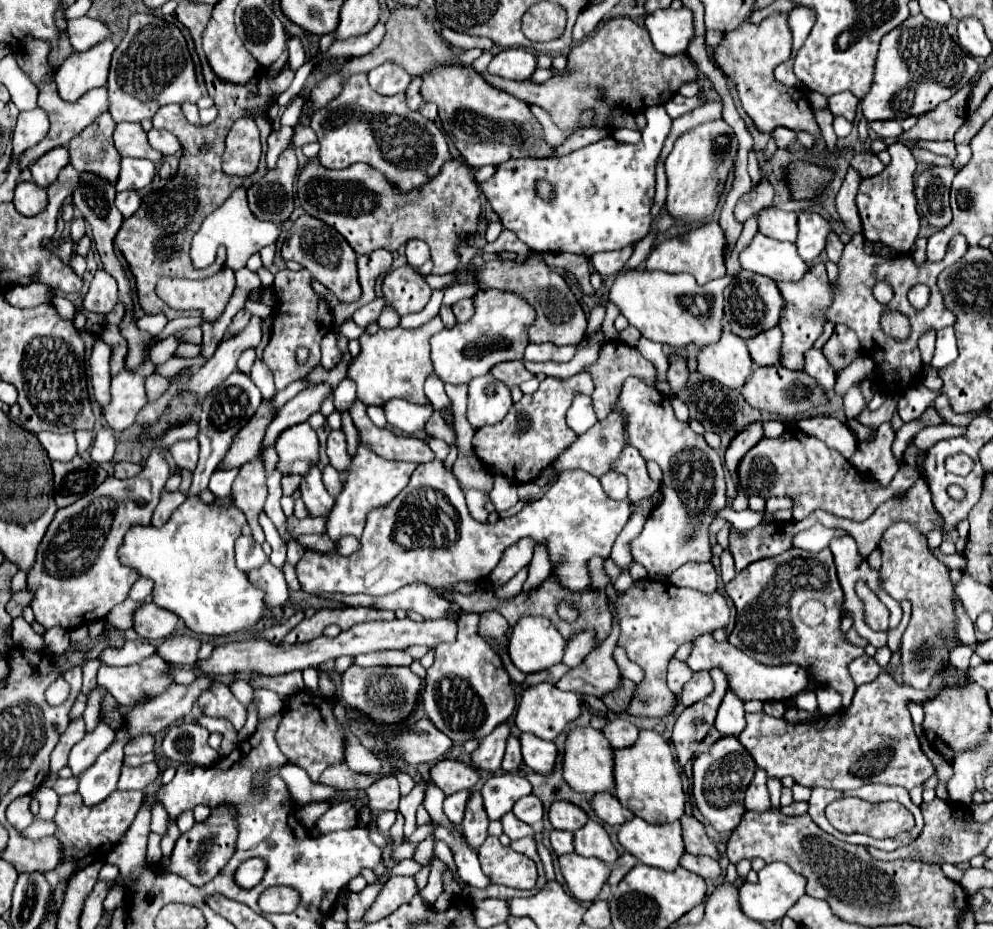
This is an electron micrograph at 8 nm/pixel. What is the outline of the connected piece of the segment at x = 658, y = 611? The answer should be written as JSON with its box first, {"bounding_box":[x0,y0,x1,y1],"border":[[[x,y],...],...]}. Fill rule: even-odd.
{"bounding_box":[605,579,729,717],"border":[[[639,579],[627,591],[619,593],[613,585],[605,589],[609,603],[613,603],[613,617],[619,621],[619,641],[617,647],[627,651],[629,661],[637,663],[645,677],[635,687],[631,697],[631,705],[627,705],[625,713],[631,717],[667,717],[677,709],[677,695],[667,687],[667,663],[675,655],[675,651],[703,633],[711,633],[713,629],[723,629],[729,621],[729,607],[721,593],[701,593],[693,589],[675,587],[671,583]]]}

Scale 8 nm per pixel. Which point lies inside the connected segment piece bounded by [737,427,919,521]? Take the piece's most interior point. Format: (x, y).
(797, 466)

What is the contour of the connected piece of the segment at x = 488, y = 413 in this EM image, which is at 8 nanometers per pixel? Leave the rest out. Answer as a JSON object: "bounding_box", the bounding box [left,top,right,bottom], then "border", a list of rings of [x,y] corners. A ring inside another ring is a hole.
{"bounding_box":[467,375,511,429],"border":[[[491,375],[475,377],[469,383],[467,419],[473,429],[499,423],[511,409],[509,387]]]}

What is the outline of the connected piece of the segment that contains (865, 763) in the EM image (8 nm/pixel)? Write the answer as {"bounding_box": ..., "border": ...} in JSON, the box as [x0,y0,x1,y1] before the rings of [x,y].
{"bounding_box":[737,669,959,791],"border":[[[943,669],[935,675],[927,691],[907,687],[897,689],[895,679],[889,673],[882,672],[871,683],[857,687],[853,703],[835,715],[821,717],[811,723],[791,725],[785,719],[775,719],[767,713],[751,713],[747,715],[747,725],[737,739],[751,753],[757,767],[767,771],[767,775],[777,779],[789,775],[795,783],[811,789],[823,787],[851,791],[867,783],[913,789],[923,785],[935,773],[935,767],[921,751],[905,703],[907,699],[917,699],[917,703],[923,703],[923,699],[927,699],[929,693],[939,689],[943,683],[955,685],[959,681],[945,677]]]}

